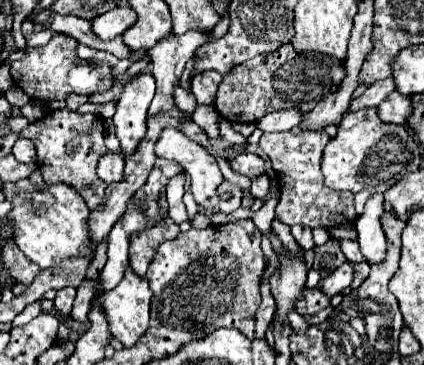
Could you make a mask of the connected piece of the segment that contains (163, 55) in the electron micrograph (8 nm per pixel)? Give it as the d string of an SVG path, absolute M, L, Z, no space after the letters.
M188 31L182 37L168 35L164 41L160 41L160 45L156 45L156 49L148 51L152 59L152 75L156 79L156 97L152 99L152 109L148 115L156 113L156 109L164 109L164 105L172 105L172 87L180 81L186 61L206 41L206 33Z

